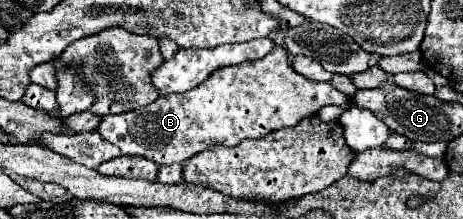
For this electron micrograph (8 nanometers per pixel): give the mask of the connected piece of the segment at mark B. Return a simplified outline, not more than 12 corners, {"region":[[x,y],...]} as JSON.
{"region":[[274,47],[106,115],[124,155],[184,163],[350,97]]}

